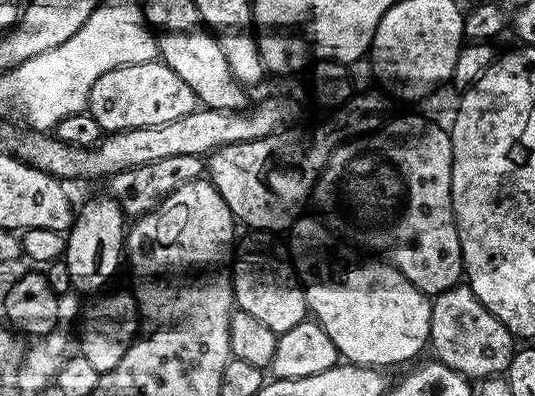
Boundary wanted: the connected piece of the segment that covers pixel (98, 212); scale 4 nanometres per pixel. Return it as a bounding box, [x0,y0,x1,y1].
[63,195,127,293]

